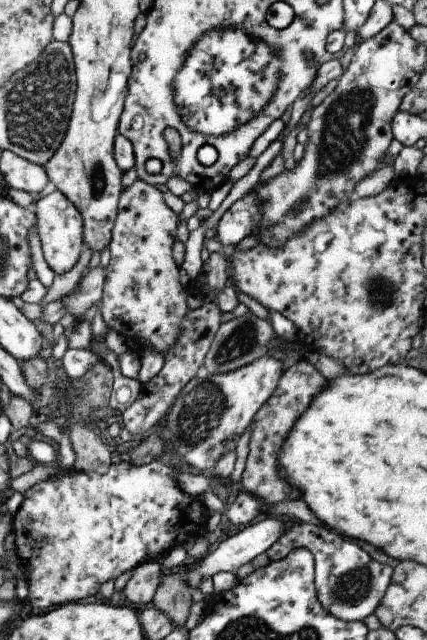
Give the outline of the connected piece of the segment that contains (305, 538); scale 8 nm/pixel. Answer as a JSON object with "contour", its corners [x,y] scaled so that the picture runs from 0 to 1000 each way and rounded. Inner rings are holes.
{"contour":[[[712,814],[667,828],[621,864],[635,877],[651,877],[698,855],[719,856],[733,866],[740,931],[763,956],[810,972],[850,972],[857,963],[878,959],[916,911],[913,883],[876,875],[838,848]]]}

